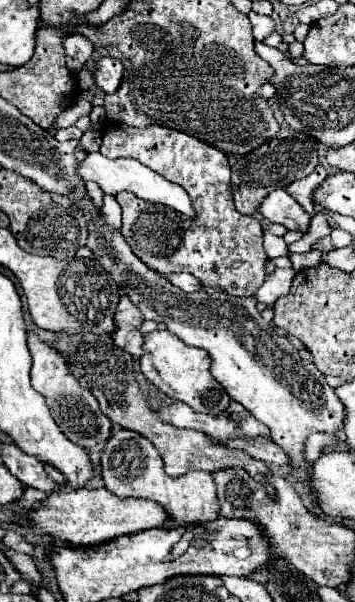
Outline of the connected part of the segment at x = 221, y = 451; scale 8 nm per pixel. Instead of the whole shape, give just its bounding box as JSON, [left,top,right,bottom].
[52,334,276,498]

